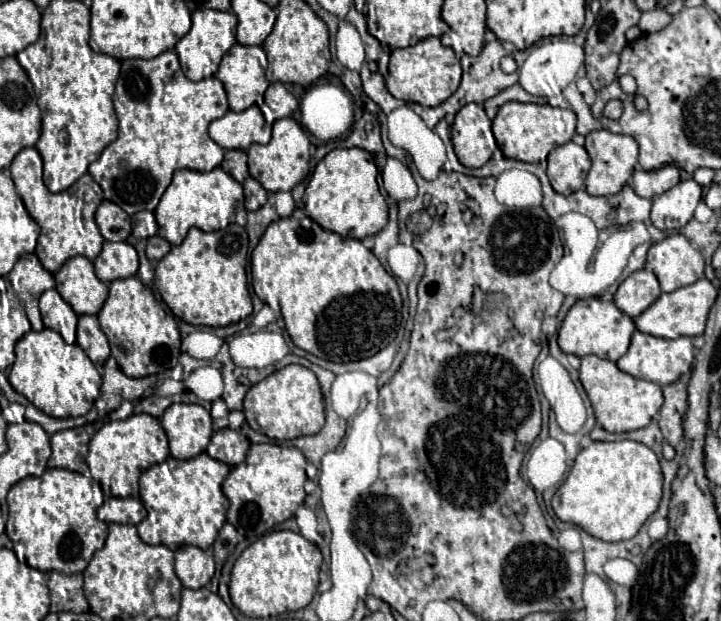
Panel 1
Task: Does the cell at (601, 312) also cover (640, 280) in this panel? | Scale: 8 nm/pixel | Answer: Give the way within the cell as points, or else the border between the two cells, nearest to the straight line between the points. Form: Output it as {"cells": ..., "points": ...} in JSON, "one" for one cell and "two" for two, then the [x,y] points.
{"cells":"two","points":[[613,301],[623,313],[626,313],[631,319],[635,320]]}

